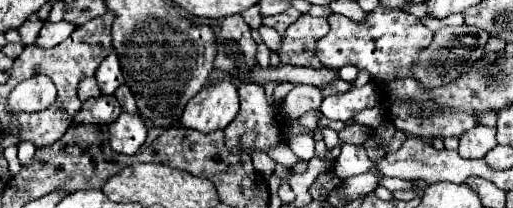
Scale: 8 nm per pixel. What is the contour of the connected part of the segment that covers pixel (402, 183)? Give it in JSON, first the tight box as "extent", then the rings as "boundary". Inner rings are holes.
{"extent":[379,177,413,192],"boundary":[[[384,177],[379,182],[381,182],[381,186],[385,186],[391,192],[395,192],[395,190],[405,190],[405,192],[413,190],[413,182],[407,182],[407,180],[401,180],[401,178]]]}

